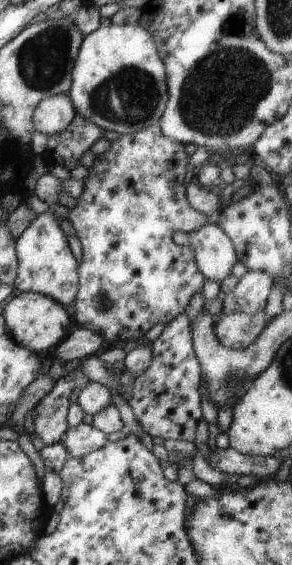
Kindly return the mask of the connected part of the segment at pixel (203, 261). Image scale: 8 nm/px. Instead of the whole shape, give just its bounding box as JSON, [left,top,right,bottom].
[186,223,238,282]

